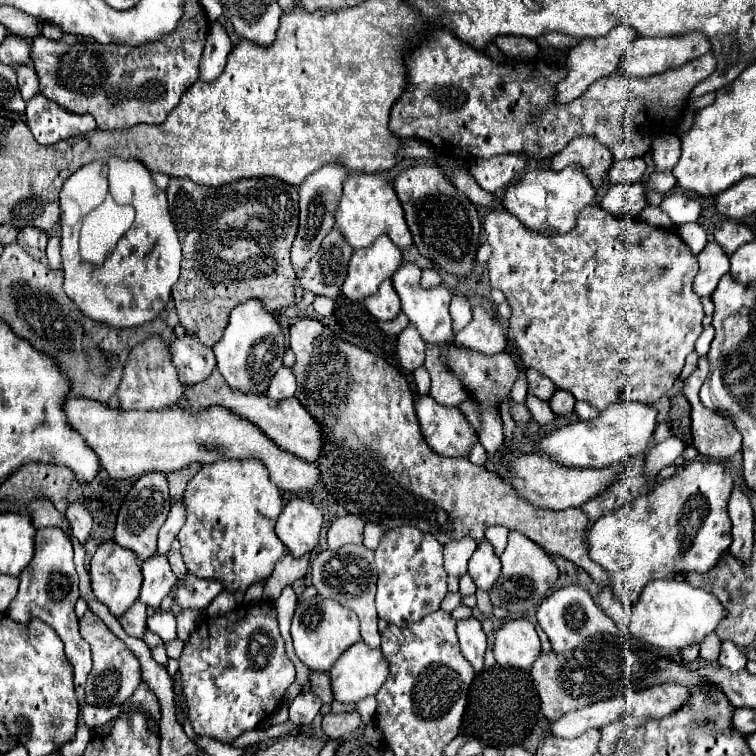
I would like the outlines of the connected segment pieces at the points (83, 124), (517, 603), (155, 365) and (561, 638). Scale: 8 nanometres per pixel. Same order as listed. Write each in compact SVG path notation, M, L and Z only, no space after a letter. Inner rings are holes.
M36 94L26 102L26 124L34 134L38 144L56 144L60 140L90 132L96 128L96 122L88 114L72 114L56 106L42 94Z
M510 532L508 546L500 556L500 560L502 560L502 572L494 588L490 590L490 598L494 606L506 608L510 614L524 614L536 608L558 580L558 568L552 562L552 558L538 544L534 544L520 532Z
M158 336L148 338L144 344L138 344L130 352L118 388L122 410L162 410L166 406L174 406L182 394L184 394L184 386L178 380L174 364L170 362L168 346Z
M566 586L556 590L554 594L550 594L538 608L536 612L538 624L542 626L542 630L546 632L546 636L552 642L552 650L554 652L564 652L564 650L572 650L576 648L584 638L594 636L596 632L612 632L616 634L618 628L616 624L602 612L602 608L598 608L592 600L592 596L580 588L580 586Z

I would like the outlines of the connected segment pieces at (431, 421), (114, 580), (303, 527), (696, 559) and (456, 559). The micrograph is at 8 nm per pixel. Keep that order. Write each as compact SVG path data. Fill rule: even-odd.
M432 396L416 400L416 416L428 446L442 456L468 456L478 442L478 432L472 430L462 412L438 404Z
M106 540L98 546L96 554L90 560L90 586L92 594L98 602L106 604L108 610L114 616L124 614L138 598L140 586L142 586L142 574L140 574L140 562L136 552L122 548L114 540Z
M292 498L284 506L276 522L276 534L294 558L314 550L320 540L324 514L322 510L304 498Z
M694 460L684 466L676 476L658 482L650 492L636 496L628 506L614 510L590 526L590 558L600 564L612 576L612 590L616 598L628 606L636 604L646 582L654 578L676 578L684 580L682 574L688 572L708 572L720 560L720 556L730 548L730 516L728 516L728 496L732 494L734 482L730 472L720 462ZM620 548L624 562L620 562Z
M472 538L452 540L444 546L444 570L448 574L448 592L458 592L458 580L466 572L468 560L476 550L476 542Z

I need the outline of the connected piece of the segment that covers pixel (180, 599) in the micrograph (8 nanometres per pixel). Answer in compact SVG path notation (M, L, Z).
M186 572L184 576L178 576L172 598L180 604L180 608L204 610L222 590L224 586L220 582L204 580Z

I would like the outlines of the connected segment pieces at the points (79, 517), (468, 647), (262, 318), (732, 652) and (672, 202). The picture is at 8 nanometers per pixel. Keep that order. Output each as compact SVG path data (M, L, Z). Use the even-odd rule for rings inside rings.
M70 504L68 510L66 510L66 520L70 522L70 528L72 528L72 534L78 538L80 544L84 544L88 540L88 534L90 534L90 528L92 528L92 516L90 512L82 506L82 504Z
M474 616L458 620L456 634L458 634L460 650L462 650L464 658L474 666L474 670L482 670L484 652L486 652L486 634L484 634L480 622Z
M256 298L242 302L232 310L224 336L214 344L218 372L224 376L230 388L242 392L266 392L272 376L282 366L284 352L286 338L280 322L272 312L264 308L264 302Z
M724 642L724 644L722 644L722 652L720 652L720 660L718 660L718 662L720 662L720 666L724 666L724 668L728 668L728 670L738 672L738 670L746 668L748 658L744 656L744 652L742 652L736 644Z
M666 194L660 210L664 210L668 214L668 218L674 224L688 224L688 222L696 222L700 216L700 204L698 200L686 196L686 194Z

